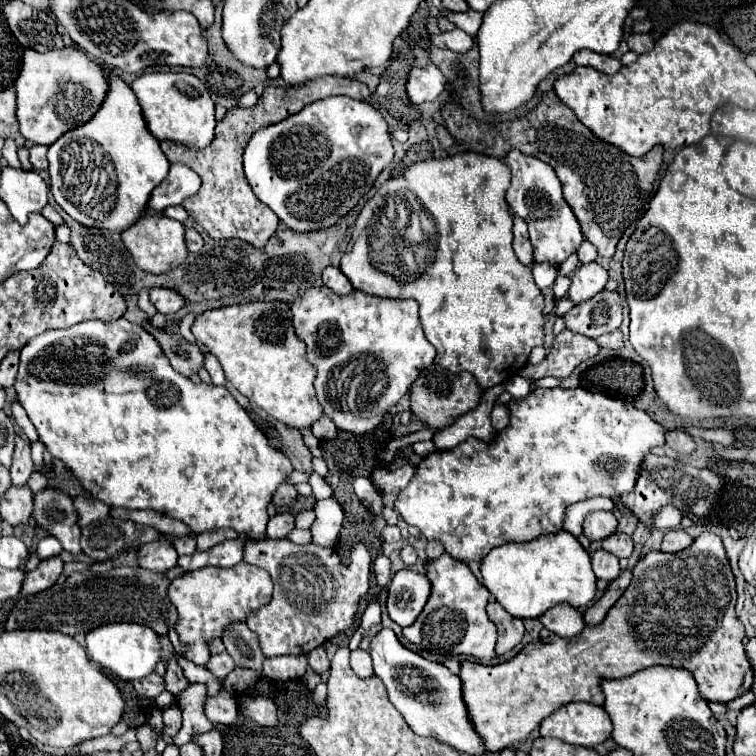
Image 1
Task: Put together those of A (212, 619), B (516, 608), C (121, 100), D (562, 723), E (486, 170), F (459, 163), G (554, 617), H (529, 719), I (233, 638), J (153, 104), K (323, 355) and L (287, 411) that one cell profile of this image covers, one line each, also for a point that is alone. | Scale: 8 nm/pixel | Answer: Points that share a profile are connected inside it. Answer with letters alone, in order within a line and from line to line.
A
B
C
D
E F
G
H
I
J
K
L

